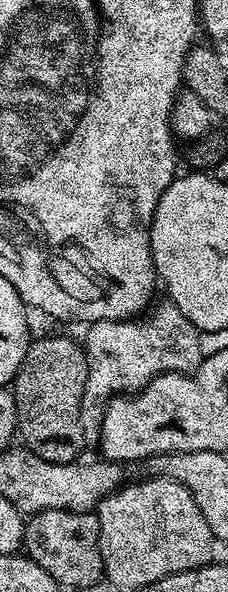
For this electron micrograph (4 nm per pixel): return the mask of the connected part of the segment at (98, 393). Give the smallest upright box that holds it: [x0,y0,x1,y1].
[82,301,202,444]

